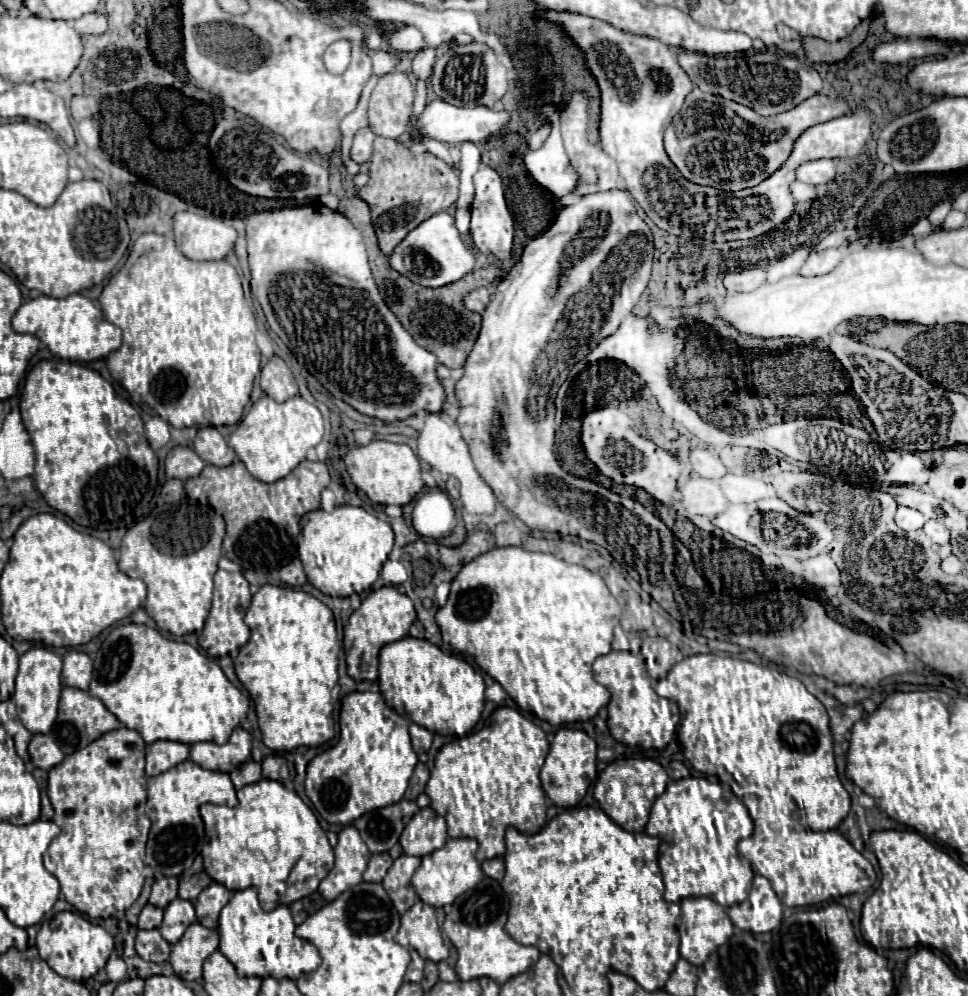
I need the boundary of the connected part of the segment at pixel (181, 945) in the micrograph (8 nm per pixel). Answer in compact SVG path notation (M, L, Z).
M193 922L183 938L171 950L171 966L183 980L199 980L203 974L203 962L219 948L217 930L209 930L199 922Z

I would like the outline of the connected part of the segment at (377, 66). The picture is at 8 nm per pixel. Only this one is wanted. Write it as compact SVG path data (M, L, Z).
M383 50L373 52L371 58L373 58L373 74L375 76L383 76L383 74L393 72L395 64L399 62L399 54L391 54L391 52L383 52Z

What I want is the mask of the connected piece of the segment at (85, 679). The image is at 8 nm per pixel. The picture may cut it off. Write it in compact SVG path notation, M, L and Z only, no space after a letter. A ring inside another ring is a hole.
M67 652L63 656L63 672L61 672L61 682L63 686L87 690L91 682L91 658L85 652Z

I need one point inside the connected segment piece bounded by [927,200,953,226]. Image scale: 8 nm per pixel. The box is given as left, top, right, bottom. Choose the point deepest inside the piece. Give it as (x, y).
(938, 214)

